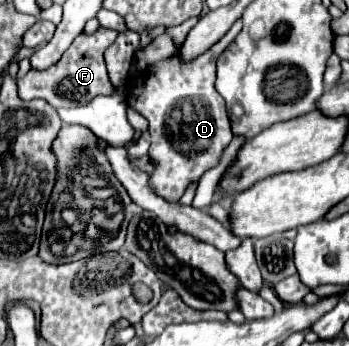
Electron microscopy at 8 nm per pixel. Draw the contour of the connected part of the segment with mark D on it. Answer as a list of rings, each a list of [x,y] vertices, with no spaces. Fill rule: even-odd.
[[[239,18],[217,44],[213,44],[205,54],[201,54],[199,58],[195,58],[189,64],[181,64],[179,58],[161,60],[161,62],[155,62],[153,66],[149,66],[149,72],[151,72],[149,76],[129,78],[129,82],[127,82],[129,106],[135,108],[139,114],[143,114],[149,120],[149,132],[151,132],[149,156],[151,156],[151,162],[155,164],[155,172],[151,174],[151,186],[155,188],[157,194],[161,194],[163,198],[167,198],[171,202],[179,200],[183,196],[189,182],[199,180],[205,170],[209,170],[217,164],[223,148],[233,138],[225,102],[223,102],[221,94],[217,94],[213,84],[215,84],[215,62],[217,62],[219,54],[235,40],[235,36],[241,32],[241,28],[243,28],[243,20]]]

